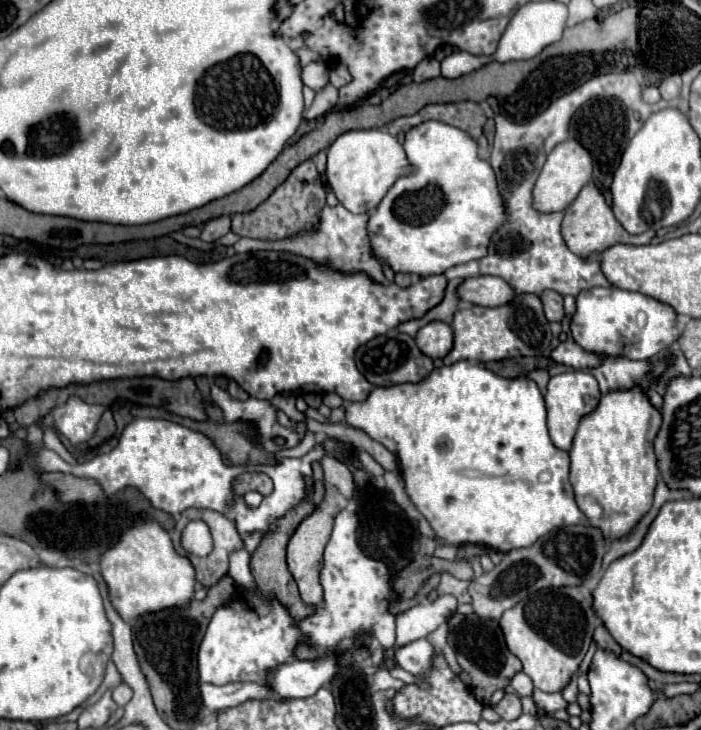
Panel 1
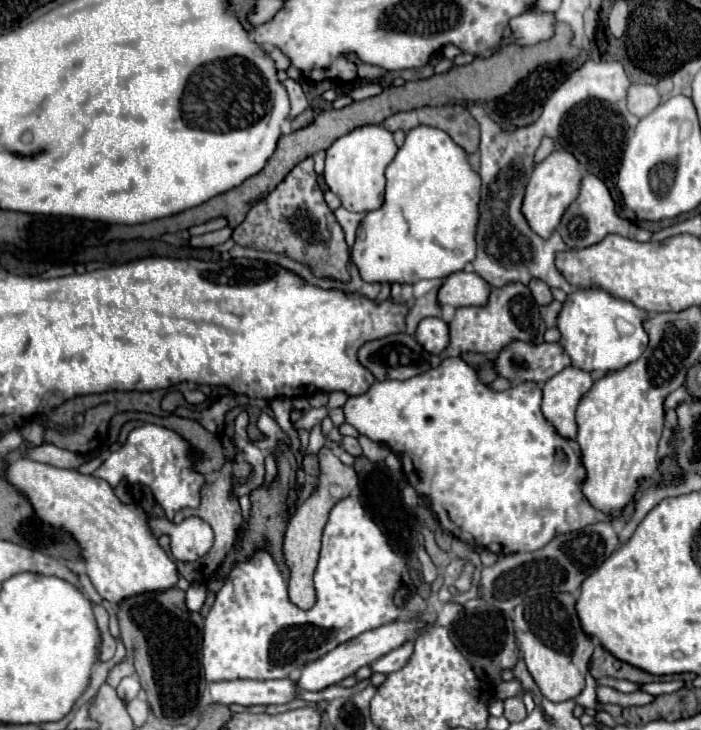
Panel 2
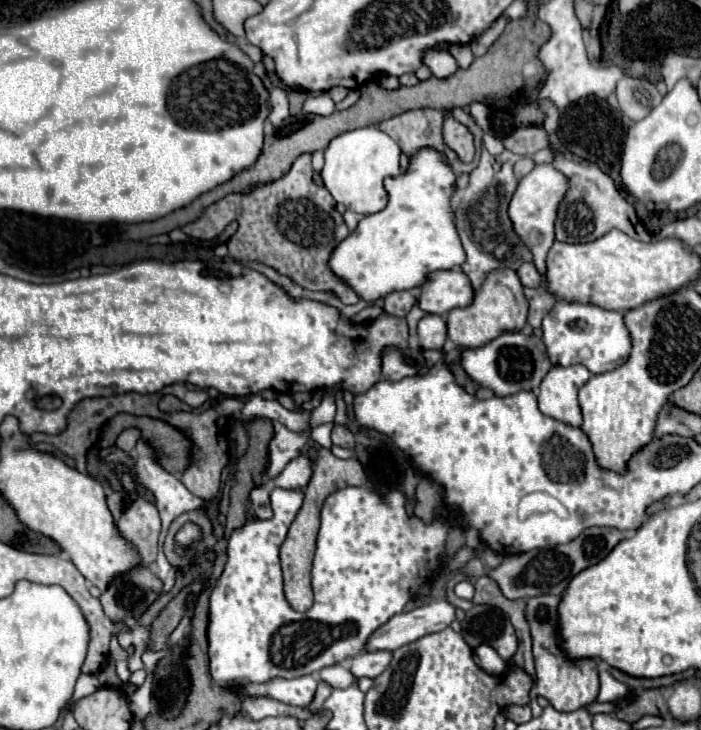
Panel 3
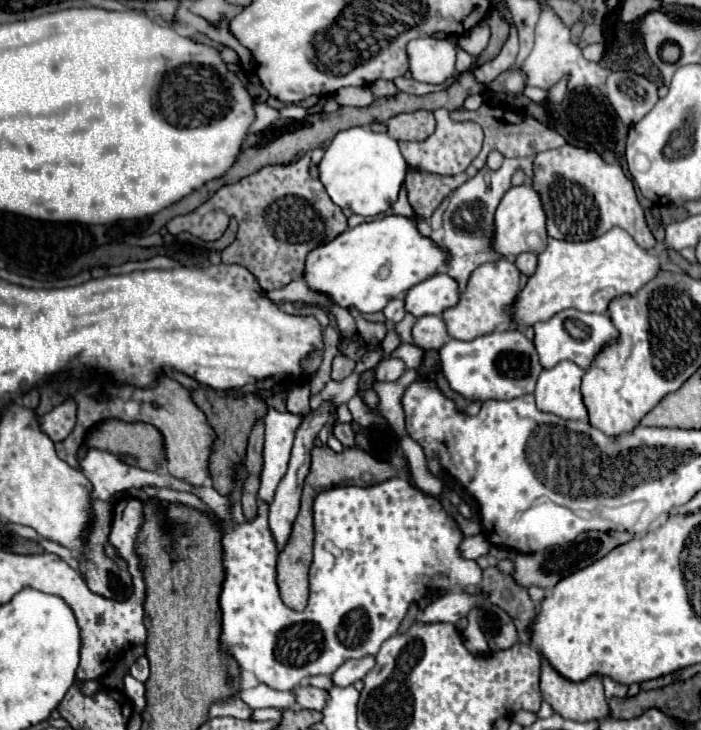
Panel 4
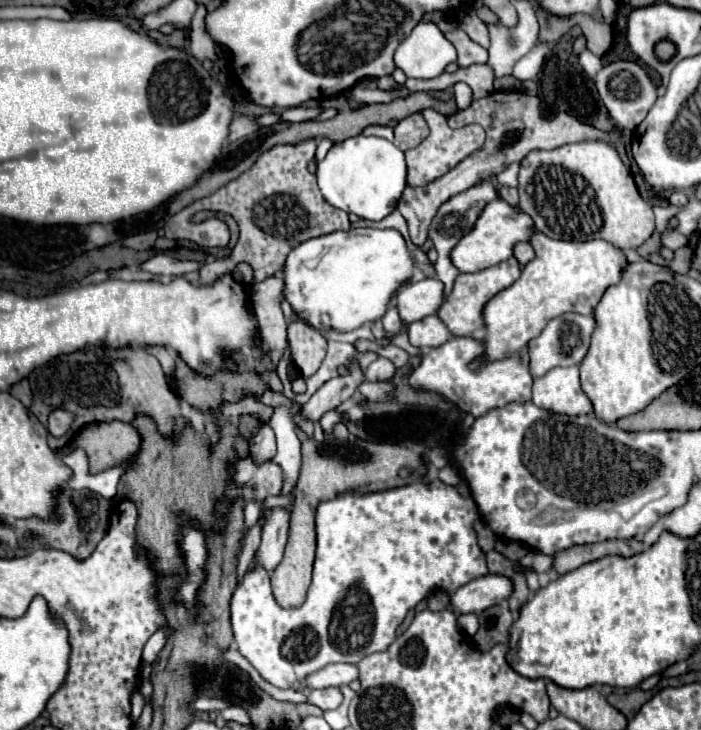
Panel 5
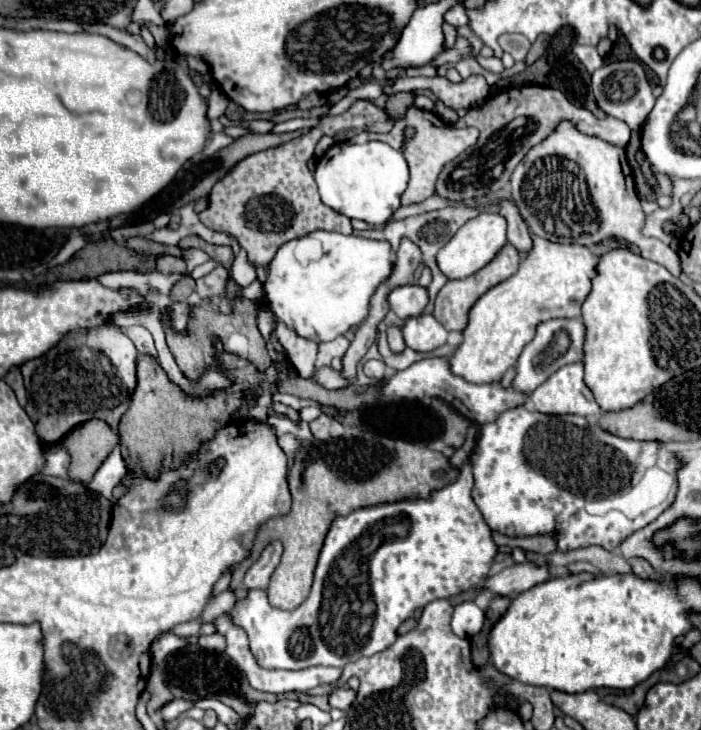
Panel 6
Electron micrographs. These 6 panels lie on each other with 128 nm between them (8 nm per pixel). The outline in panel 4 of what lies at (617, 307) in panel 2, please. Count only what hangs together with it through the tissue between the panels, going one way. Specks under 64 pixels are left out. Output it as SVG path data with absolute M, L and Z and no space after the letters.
M574 308L562 310L550 320L534 324L534 348L538 352L542 368L554 368L558 362L568 360L586 370L592 364L594 356L600 352L600 348L616 336L618 332L610 322L608 314L586 314Z

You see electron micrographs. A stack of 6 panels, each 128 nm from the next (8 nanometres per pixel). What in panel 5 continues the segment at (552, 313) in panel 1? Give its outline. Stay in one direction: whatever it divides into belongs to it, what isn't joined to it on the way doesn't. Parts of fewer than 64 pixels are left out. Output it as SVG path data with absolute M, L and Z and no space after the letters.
M520 242L514 248L514 256L516 256L516 260L520 264L526 264L526 262L530 262L534 258L534 250L532 250L532 246L528 242Z

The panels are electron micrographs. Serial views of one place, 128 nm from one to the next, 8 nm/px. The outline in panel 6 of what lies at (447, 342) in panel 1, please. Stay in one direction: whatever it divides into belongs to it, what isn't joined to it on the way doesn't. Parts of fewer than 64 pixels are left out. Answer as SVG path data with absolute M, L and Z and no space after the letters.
M422 314L416 318L408 318L402 328L402 334L408 348L416 352L430 352L446 344L448 330L434 316Z

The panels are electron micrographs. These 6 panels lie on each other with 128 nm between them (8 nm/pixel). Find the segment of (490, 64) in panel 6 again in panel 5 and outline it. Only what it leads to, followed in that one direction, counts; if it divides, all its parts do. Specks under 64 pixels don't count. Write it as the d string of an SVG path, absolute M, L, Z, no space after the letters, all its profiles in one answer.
M456 28L456 30L448 32L446 38L458 50L458 60L456 62L460 68L466 68L470 64L484 64L488 60L488 52L484 48L480 48L476 42L472 42L464 30Z

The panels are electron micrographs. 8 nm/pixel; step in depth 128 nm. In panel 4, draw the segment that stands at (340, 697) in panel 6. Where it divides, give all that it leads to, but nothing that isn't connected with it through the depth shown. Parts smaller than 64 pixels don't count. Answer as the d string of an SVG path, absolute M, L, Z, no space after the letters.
M302 684L294 688L294 694L296 694L296 702L308 710L322 710L324 704L328 704L328 690L322 688L312 688Z

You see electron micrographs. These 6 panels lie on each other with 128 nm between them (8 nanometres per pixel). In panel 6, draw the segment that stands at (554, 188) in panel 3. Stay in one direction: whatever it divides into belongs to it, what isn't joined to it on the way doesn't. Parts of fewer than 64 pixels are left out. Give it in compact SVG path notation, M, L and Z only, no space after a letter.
M482 212L474 220L466 222L456 232L456 236L452 236L452 240L444 248L440 248L440 252L436 254L436 264L448 280L468 278L476 270L486 266L504 244L506 244L506 220L496 212Z

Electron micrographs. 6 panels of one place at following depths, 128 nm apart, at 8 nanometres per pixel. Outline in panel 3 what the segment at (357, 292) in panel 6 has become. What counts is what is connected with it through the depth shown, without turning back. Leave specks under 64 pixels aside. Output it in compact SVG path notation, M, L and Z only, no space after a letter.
M430 148L420 150L410 160L406 174L384 180L384 186L390 196L388 206L376 214L364 216L358 228L334 248L328 260L328 268L332 270L332 274L340 276L340 280L344 280L344 284L348 284L348 288L352 288L362 300L366 300L368 304L374 304L380 298L388 296L388 292L412 290L420 286L426 280L426 274L430 272L460 268L460 264L466 260L466 254L462 250L462 244L454 226L452 208L450 208L454 182L456 182L456 176L442 160L442 154Z

